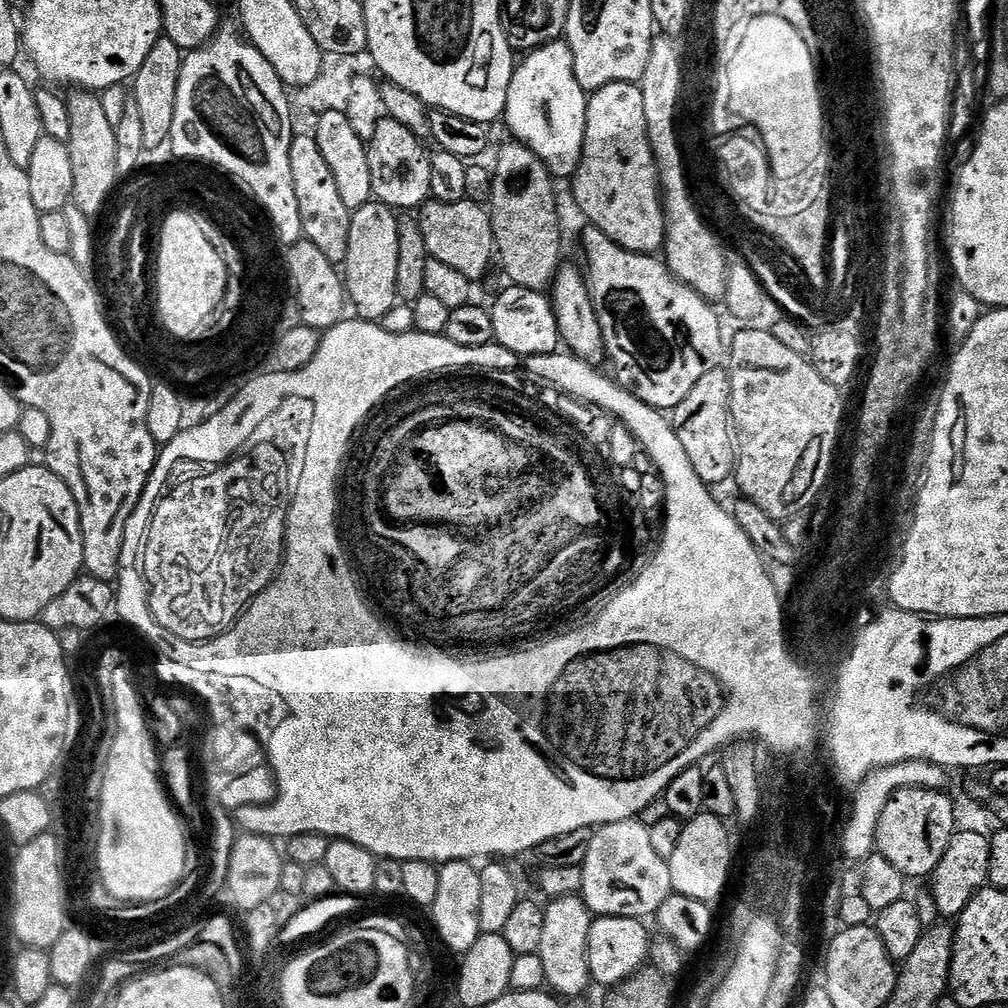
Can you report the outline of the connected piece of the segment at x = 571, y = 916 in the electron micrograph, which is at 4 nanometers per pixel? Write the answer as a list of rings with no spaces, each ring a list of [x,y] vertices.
[[[579,895],[553,899],[545,907],[537,955],[542,964],[545,983],[548,982],[554,988],[552,990],[561,997],[578,996],[588,984],[591,985],[587,948],[592,921],[591,912]]]

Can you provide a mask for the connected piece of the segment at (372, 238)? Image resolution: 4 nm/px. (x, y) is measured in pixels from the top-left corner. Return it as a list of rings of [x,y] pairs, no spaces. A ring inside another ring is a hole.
[[[369,202],[352,212],[350,238],[346,258],[342,265],[342,279],[349,301],[356,303],[355,315],[369,322],[383,321],[383,316],[396,304],[396,279],[400,276],[400,228],[396,225],[397,213],[385,204]]]

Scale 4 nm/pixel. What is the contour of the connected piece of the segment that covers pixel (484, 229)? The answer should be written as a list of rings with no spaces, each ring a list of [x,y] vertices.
[[[465,198],[452,203],[429,202],[419,209],[420,236],[424,239],[427,255],[438,262],[446,262],[446,266],[458,270],[468,280],[479,282],[488,268],[488,263],[494,260],[494,245],[492,242],[492,218],[475,199]]]

